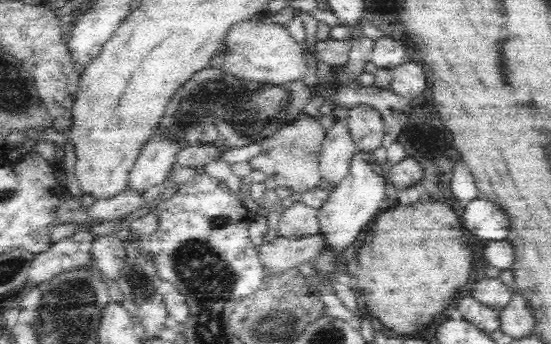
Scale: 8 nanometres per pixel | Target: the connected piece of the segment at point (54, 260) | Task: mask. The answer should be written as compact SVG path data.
M79 226L68 238L35 255L25 282L26 292L38 284L52 280L61 272L96 265L91 256L96 238L89 229Z

